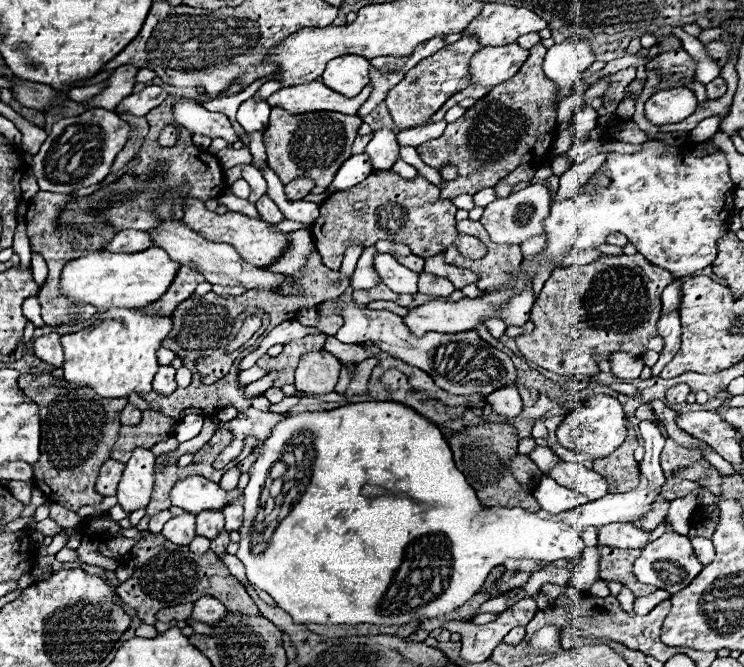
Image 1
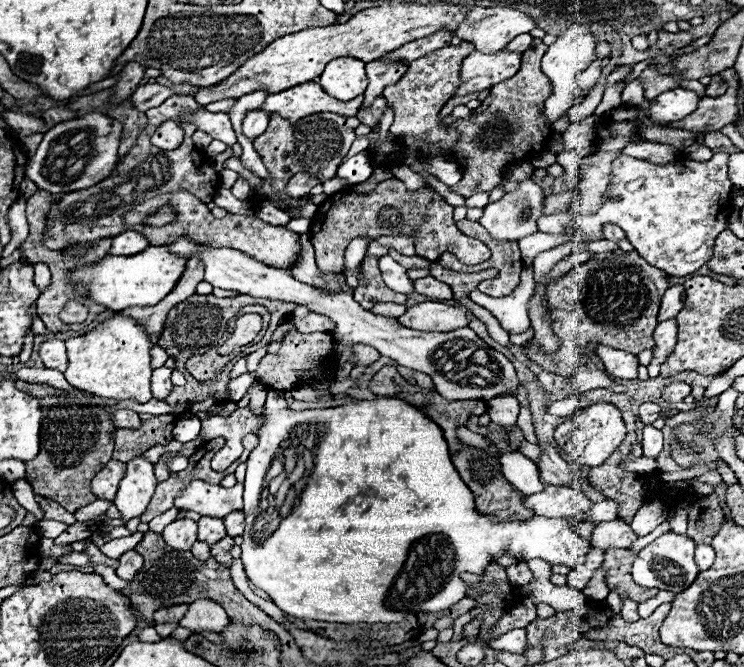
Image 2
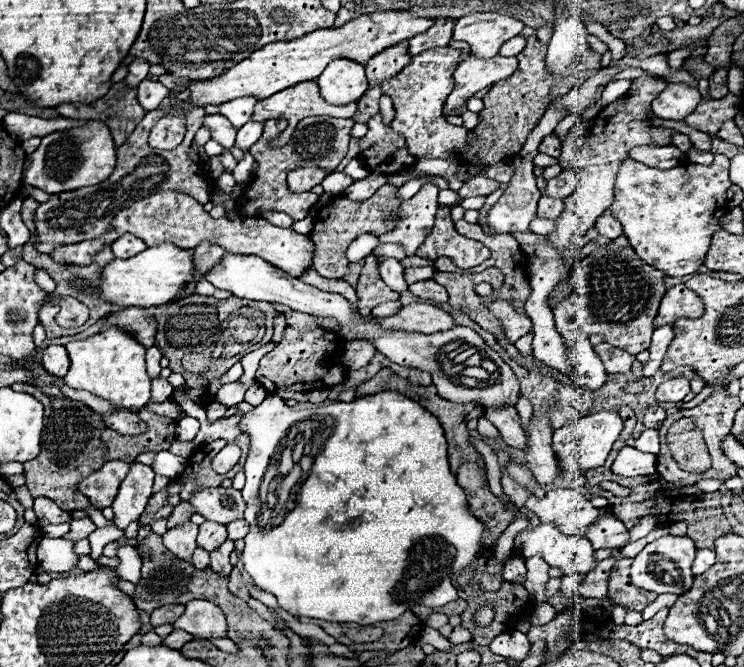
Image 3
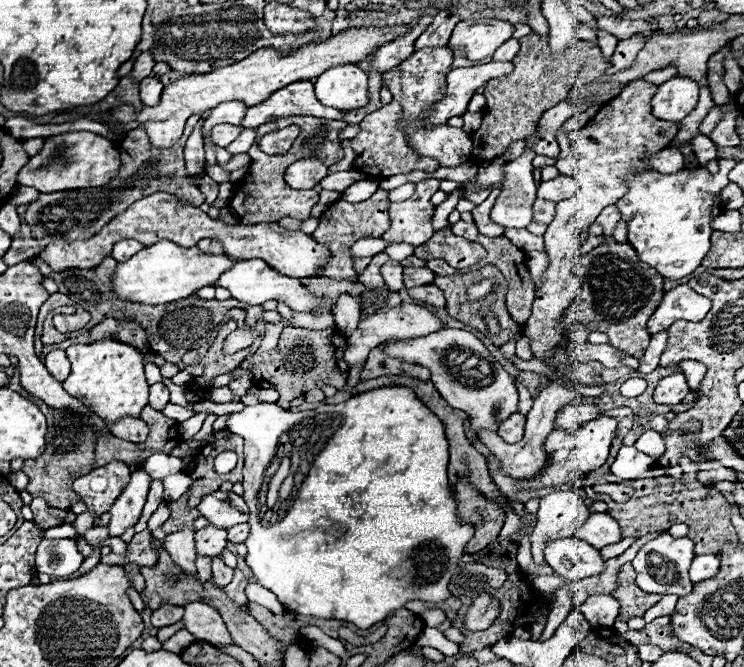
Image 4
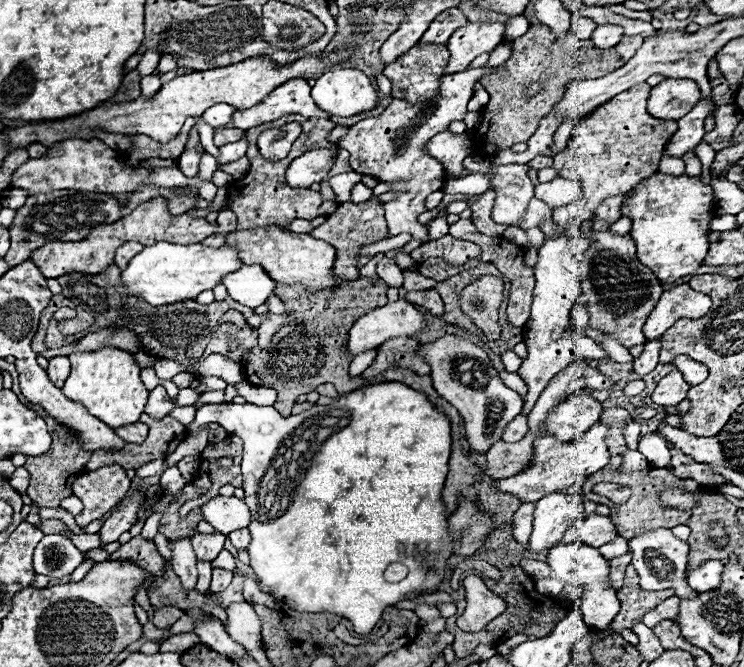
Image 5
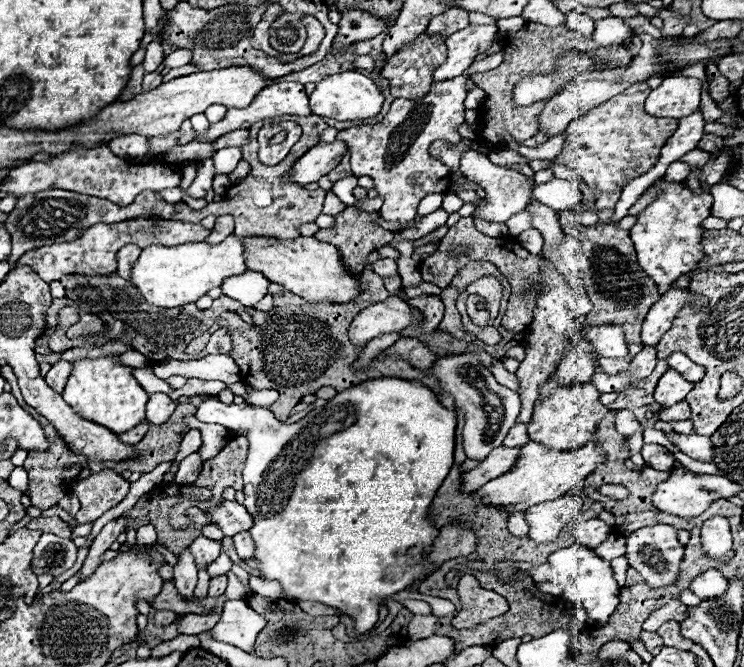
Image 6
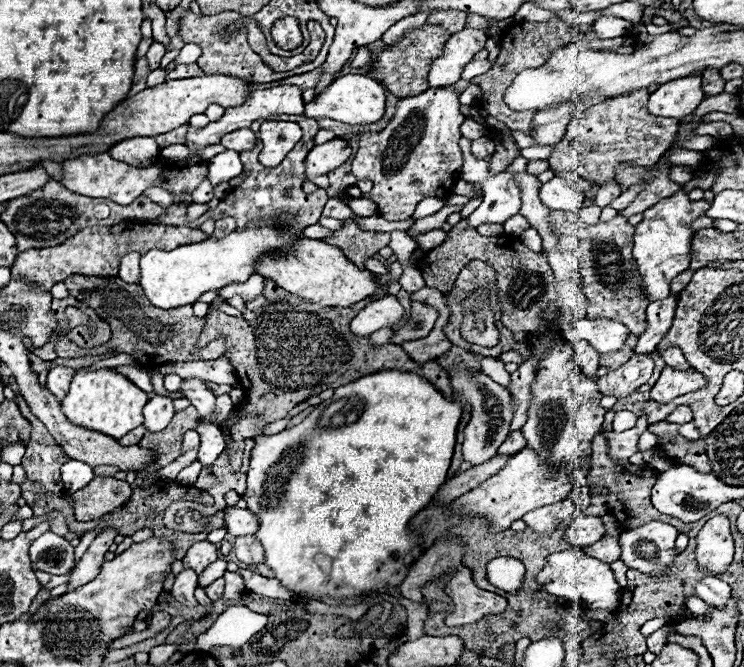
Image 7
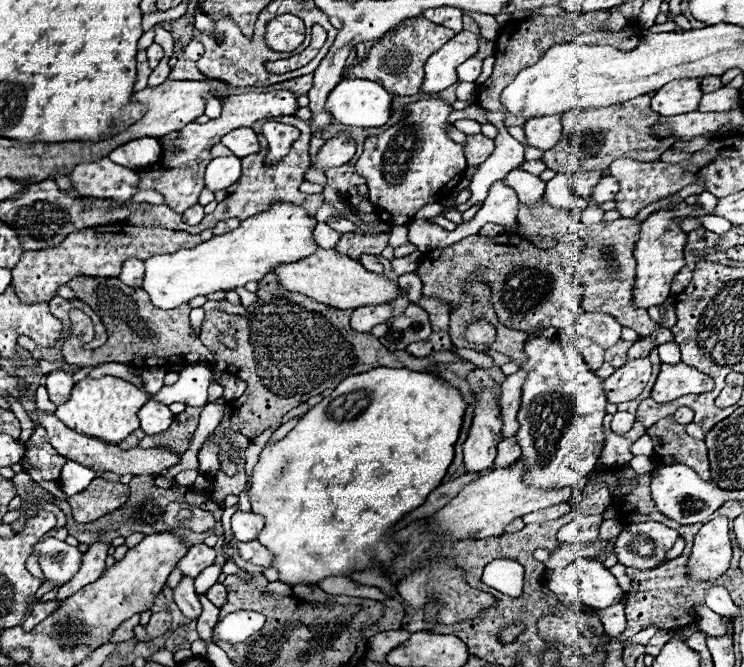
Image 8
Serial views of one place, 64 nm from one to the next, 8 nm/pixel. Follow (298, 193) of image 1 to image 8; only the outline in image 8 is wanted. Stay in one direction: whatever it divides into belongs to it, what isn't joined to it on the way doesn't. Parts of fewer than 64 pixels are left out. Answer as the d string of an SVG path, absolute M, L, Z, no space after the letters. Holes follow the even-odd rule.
M334 136L326 140L326 144L316 152L312 158L312 168L326 172L328 168L342 166L350 162L350 158L356 152L356 142L350 136Z

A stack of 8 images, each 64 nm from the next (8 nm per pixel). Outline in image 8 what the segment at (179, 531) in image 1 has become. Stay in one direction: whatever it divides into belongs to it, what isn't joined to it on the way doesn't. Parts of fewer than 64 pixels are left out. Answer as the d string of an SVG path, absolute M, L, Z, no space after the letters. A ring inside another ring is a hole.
M182 576L182 580L174 588L174 602L184 612L184 616L188 616L188 618L198 618L200 616L202 606L196 598L196 592L194 592L194 578Z

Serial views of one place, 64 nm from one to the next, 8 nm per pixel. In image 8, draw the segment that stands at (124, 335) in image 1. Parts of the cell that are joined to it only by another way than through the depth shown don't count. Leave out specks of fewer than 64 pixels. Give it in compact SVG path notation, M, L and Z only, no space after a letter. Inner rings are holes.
M102 376L98 380L84 378L74 384L70 398L56 408L56 416L68 424L68 428L76 428L76 432L84 432L88 436L100 436L100 440L108 440L112 444L120 444L128 434L140 428L138 410L150 400L150 396L138 390L134 384L114 378Z

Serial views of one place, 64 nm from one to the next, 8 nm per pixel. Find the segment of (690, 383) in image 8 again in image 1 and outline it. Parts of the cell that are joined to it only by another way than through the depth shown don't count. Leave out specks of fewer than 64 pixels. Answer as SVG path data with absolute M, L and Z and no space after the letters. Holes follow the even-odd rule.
M676 384L676 386L672 386L672 388L666 392L666 400L668 400L670 404L680 404L680 402L686 400L688 394L690 394L688 384Z

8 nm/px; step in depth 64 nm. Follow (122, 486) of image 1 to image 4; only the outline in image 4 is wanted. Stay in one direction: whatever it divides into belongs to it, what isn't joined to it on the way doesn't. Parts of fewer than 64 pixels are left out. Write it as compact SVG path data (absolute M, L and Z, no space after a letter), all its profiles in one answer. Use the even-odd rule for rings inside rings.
M138 466L132 472L130 482L126 484L122 494L110 508L110 514L112 514L112 520L108 524L110 536L122 536L122 532L126 528L134 526L138 522L142 506L146 502L148 490L150 490L150 482L152 482L152 478L144 472L142 466Z

